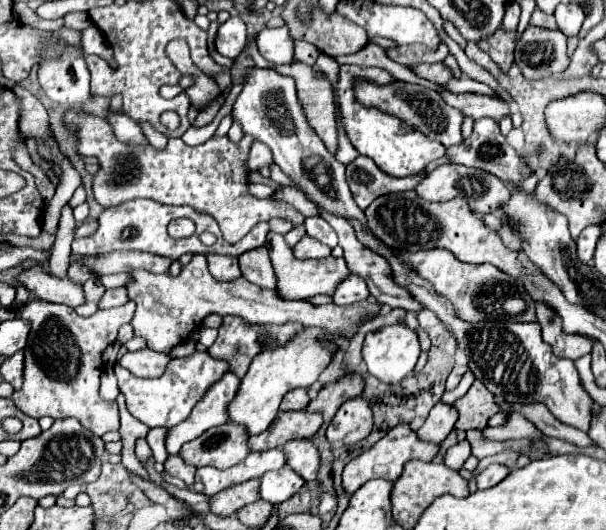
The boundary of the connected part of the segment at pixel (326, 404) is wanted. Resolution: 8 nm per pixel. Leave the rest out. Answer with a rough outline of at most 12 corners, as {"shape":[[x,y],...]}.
{"shape":[[348,373],[326,385],[304,411],[324,421],[364,389],[360,375]]}

